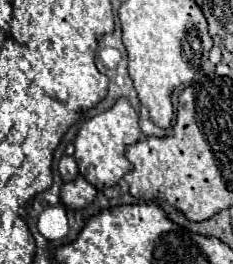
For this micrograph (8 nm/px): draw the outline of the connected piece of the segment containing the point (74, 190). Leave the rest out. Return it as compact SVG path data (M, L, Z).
M77 176L73 182L67 182L65 186L61 186L61 202L65 208L71 208L71 210L87 208L93 202L95 194L97 190L83 176Z

